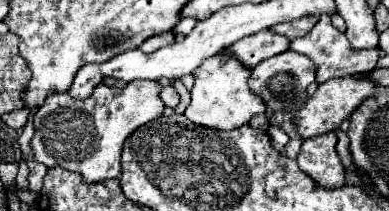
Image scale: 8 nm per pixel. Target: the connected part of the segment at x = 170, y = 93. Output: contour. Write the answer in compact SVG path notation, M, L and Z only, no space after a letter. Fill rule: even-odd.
M166 85L166 87L162 89L160 97L162 97L162 101L166 103L166 107L176 107L176 105L180 103L180 95L176 93L176 89L174 89L172 85Z

